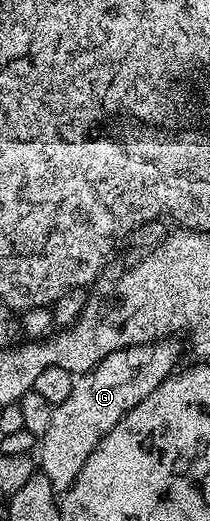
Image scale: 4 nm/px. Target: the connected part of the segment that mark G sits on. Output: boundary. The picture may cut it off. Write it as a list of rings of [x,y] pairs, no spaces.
[[[177,337],[160,338],[156,342],[129,346],[112,352],[101,358],[86,374],[75,377],[74,387],[68,400],[64,400],[59,406],[49,411],[50,419],[46,422],[46,431],[40,434],[40,445],[36,450],[36,462],[40,467],[40,472],[48,476],[48,484],[52,484],[54,491],[67,490],[76,480],[76,476],[80,476],[80,468],[84,468],[88,456],[92,456],[96,444],[100,444],[100,440],[104,440],[104,436],[108,436],[108,432],[112,432],[112,428],[116,428],[116,424],[128,412],[132,412],[132,408],[136,408],[140,400],[152,396],[152,392],[156,392],[156,388],[160,388],[160,384],[164,384],[164,380],[175,373],[182,350],[184,354],[183,343]]]

